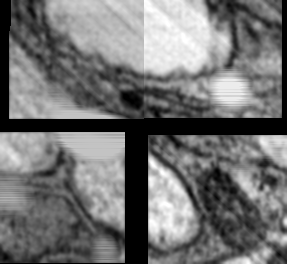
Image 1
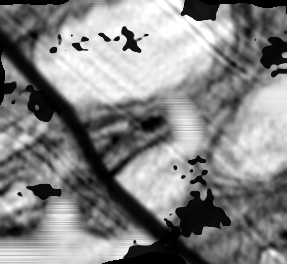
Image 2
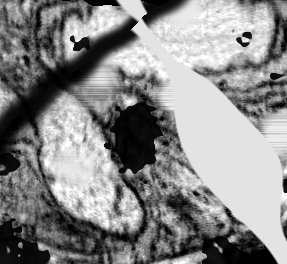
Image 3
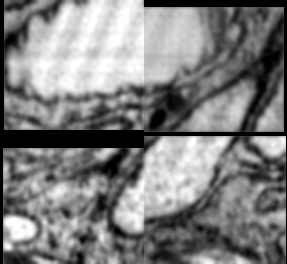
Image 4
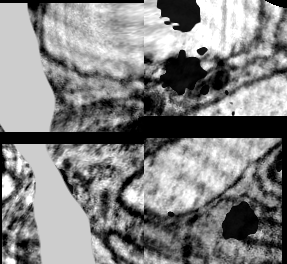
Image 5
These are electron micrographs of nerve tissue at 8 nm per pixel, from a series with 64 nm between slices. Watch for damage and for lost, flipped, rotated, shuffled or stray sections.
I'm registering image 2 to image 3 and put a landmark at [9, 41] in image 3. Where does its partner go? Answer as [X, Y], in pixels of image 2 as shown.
[264, 28]

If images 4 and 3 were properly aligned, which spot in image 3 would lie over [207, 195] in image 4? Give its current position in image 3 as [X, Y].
[36, 173]

